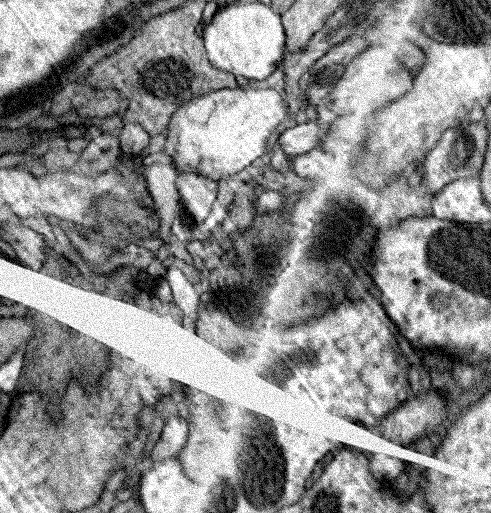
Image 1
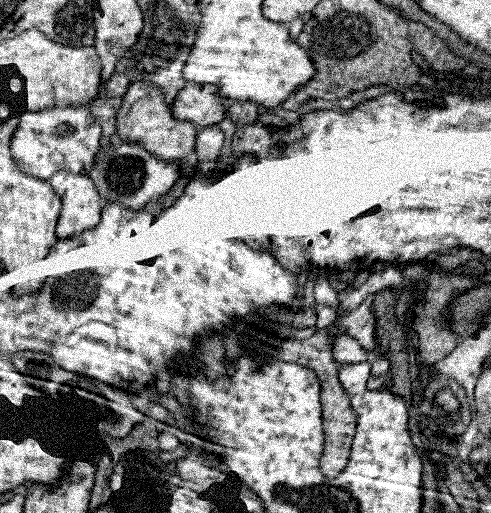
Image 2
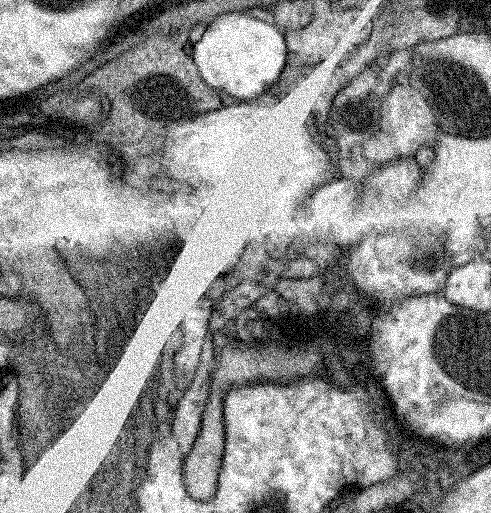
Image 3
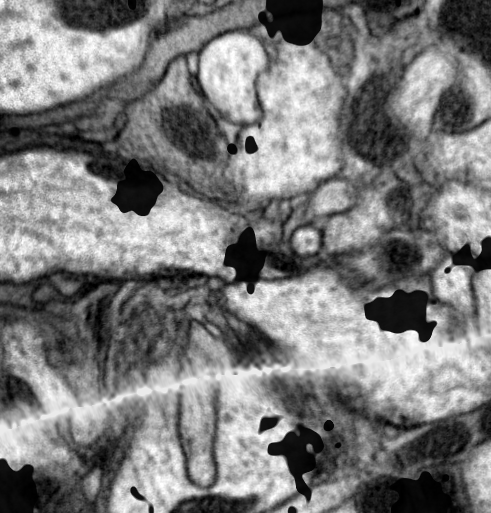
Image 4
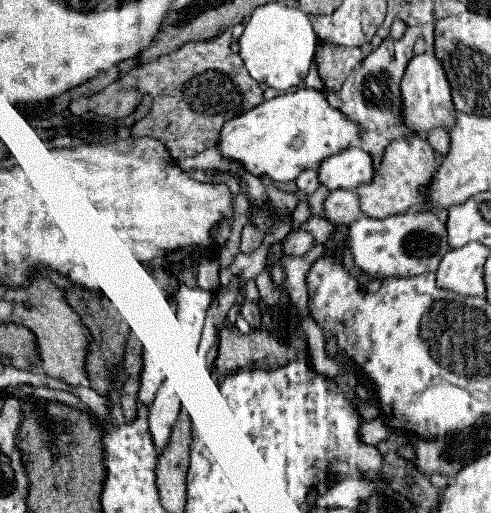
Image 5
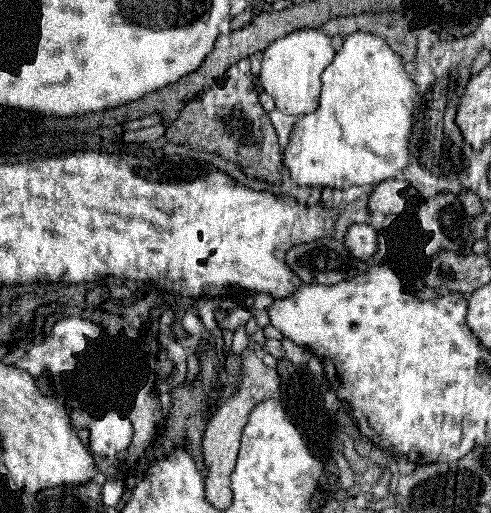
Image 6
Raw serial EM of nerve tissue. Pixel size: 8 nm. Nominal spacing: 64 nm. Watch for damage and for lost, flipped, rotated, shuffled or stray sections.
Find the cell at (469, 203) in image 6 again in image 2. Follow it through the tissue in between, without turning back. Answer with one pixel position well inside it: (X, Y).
(117, 85)

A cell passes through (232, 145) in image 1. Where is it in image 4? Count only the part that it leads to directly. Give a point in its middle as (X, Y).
(297, 148)

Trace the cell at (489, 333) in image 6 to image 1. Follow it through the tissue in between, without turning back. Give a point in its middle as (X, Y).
(461, 203)

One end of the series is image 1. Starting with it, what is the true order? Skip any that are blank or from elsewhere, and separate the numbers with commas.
1, 3, 5, 2, 4, 6

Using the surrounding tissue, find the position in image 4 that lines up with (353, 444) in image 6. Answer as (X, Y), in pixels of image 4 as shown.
(336, 417)

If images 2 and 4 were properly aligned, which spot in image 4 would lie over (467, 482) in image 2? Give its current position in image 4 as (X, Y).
(66, 498)

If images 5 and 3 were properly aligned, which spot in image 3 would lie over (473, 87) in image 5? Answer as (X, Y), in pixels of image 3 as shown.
(462, 111)

